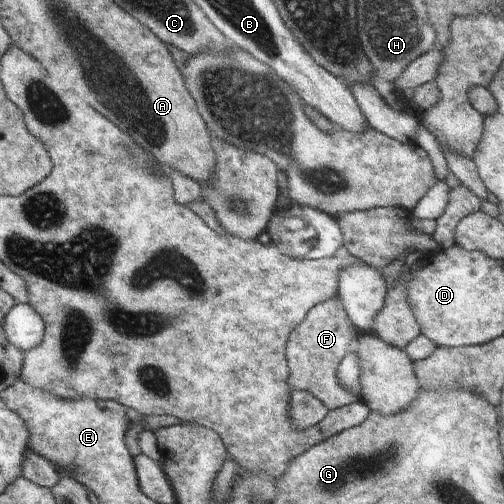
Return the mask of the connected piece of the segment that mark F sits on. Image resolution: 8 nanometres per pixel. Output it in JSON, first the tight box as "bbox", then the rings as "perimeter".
{"bbox":[286,296,362,409],"perimeter":[[[336,296],[329,301],[313,306],[305,319],[293,328],[286,345],[286,360],[292,389],[302,389],[312,393],[327,409],[340,408],[354,401],[362,400],[359,393],[350,392],[339,383],[337,370],[348,344],[361,330],[346,314],[341,300]]]}

